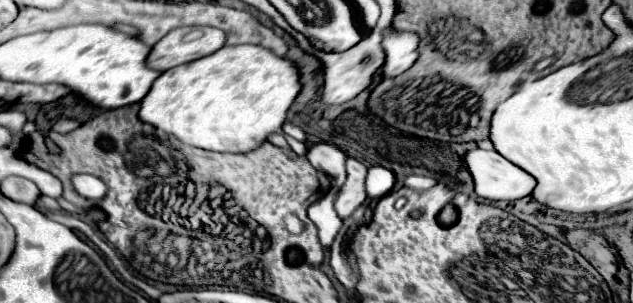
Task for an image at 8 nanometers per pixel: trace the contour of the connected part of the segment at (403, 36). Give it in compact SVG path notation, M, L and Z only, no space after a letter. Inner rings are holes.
M390 26L384 32L382 48L386 52L384 76L392 78L408 70L418 58L418 36L412 32L394 32Z

